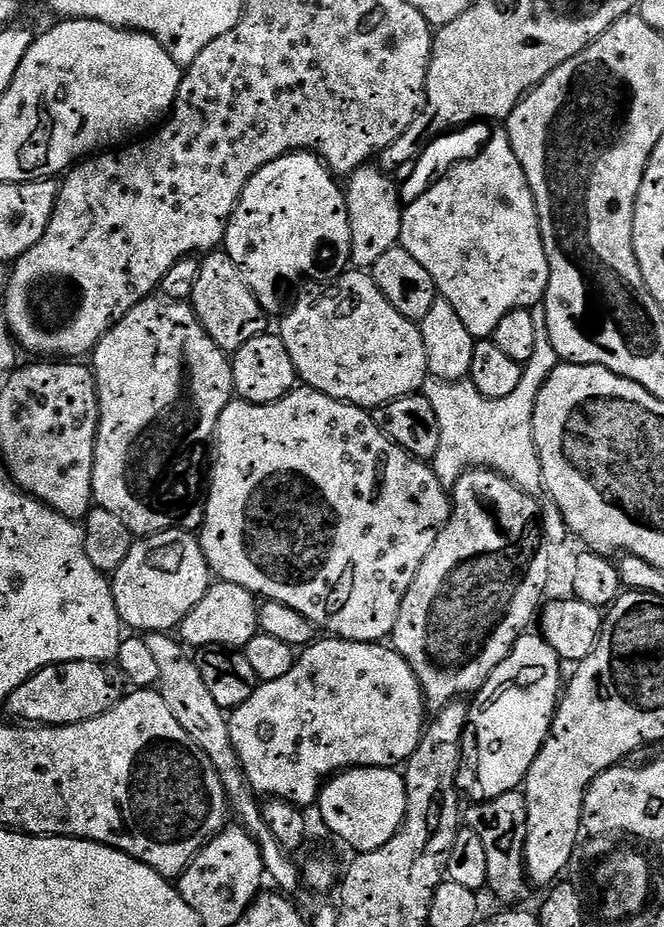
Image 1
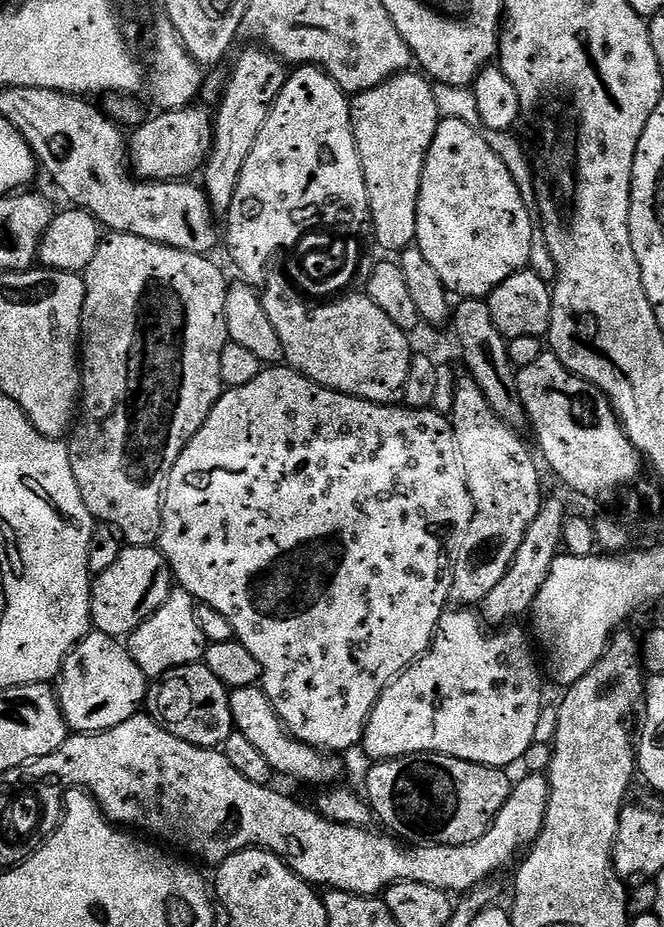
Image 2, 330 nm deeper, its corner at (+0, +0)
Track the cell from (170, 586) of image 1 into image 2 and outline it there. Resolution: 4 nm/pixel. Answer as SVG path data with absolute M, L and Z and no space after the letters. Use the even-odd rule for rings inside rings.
M121 547L118 562L110 566L110 570L99 573L92 582L92 626L93 629L107 636L117 638L131 637L132 631L142 626L146 618L150 618L166 602L172 593L174 577L166 558L161 554L159 547L134 548Z

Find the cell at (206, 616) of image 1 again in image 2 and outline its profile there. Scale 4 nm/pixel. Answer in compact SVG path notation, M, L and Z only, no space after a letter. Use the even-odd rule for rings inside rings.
M173 587L172 593L162 602L162 606L140 628L132 631L126 647L131 652L134 662L138 662L145 676L155 678L174 670L178 666L199 664L207 650L208 639L202 634L196 617L197 601L185 588Z

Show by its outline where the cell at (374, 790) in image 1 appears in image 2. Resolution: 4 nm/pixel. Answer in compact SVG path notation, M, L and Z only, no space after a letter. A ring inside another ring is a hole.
M263 687L233 688L228 693L230 698L230 714L235 731L246 734L253 746L258 746L260 753L270 762L273 773L284 776L293 776L304 784L320 784L319 786L332 786L337 783L340 776L340 764L335 755L312 748L301 740L295 740L284 723L278 718L270 698Z

